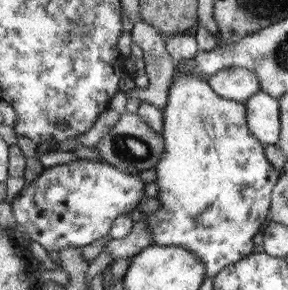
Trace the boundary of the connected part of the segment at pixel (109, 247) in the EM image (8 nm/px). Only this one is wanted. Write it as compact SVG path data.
M141 219L134 222L132 230L125 237L108 241L101 248L101 253L109 253L109 257L113 257L113 261L132 259L152 243L152 233L148 228L148 223Z

